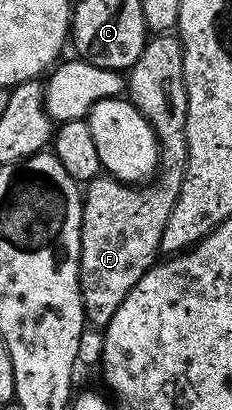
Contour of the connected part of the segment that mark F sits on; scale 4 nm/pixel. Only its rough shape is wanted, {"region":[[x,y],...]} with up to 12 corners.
{"region":[[155,34],[125,96],[159,139],[142,186],[82,189],[79,285],[99,330],[160,255],[187,169],[178,35]]}

